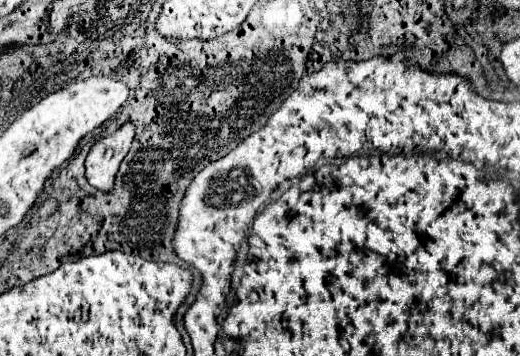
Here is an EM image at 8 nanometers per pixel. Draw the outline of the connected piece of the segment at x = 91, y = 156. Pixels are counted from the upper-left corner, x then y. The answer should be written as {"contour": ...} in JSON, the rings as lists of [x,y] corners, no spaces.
{"contour":[[[131,122],[123,124],[113,134],[97,140],[85,160],[85,178],[97,190],[111,190],[115,172],[121,160],[131,148],[135,136],[135,126]]]}

